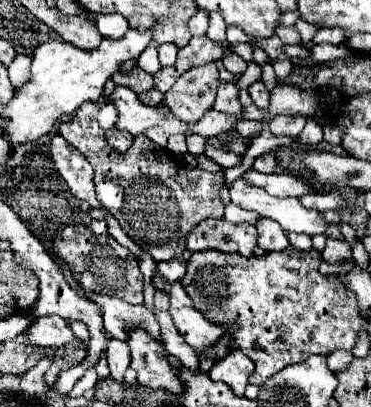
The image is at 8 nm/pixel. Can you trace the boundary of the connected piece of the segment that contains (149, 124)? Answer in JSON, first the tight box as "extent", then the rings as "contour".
{"extent":[112,86,186,146],"contour":[[[116,86],[112,94],[112,104],[118,108],[118,122],[116,128],[130,132],[130,134],[144,134],[148,136],[154,144],[166,146],[166,138],[172,134],[184,134],[186,124],[176,120],[174,116],[162,118],[160,112],[156,112],[150,106],[144,106],[138,96],[126,88],[126,86]]]}

